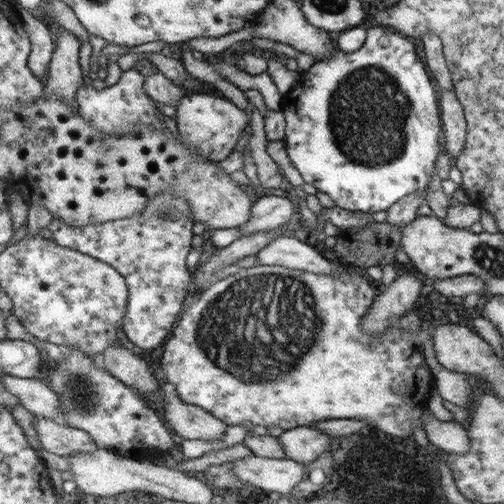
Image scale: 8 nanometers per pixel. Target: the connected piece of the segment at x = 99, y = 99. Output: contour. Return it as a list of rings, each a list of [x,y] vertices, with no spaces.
[[[134,68],[127,69],[121,74],[120,79],[111,86],[104,86],[100,90],[92,87],[90,82],[85,82],[75,96],[78,105],[78,114],[89,124],[105,134],[122,136],[124,132],[132,130],[136,124],[150,124],[159,130],[164,130],[163,120],[159,116],[159,108],[153,99],[146,93],[146,78]]]

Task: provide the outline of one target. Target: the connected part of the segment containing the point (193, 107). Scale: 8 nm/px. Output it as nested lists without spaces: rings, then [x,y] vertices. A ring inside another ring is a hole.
[[[217,92],[195,93],[185,96],[177,106],[175,121],[182,143],[192,152],[198,152],[215,161],[222,161],[237,148],[241,134],[244,134],[247,122],[252,114],[247,114]]]

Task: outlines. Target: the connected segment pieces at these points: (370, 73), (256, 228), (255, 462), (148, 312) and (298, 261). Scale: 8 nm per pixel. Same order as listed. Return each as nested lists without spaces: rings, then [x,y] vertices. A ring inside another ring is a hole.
[[[369,28],[365,42],[353,52],[345,52],[336,47],[336,52],[323,60],[315,61],[306,71],[300,73],[300,77],[293,88],[285,94],[282,110],[286,116],[285,148],[294,167],[301,174],[303,180],[317,190],[327,194],[334,204],[347,210],[359,212],[386,211],[390,206],[407,194],[420,192],[421,201],[426,198],[426,190],[430,183],[433,162],[437,158],[437,136],[441,132],[439,128],[439,116],[437,116],[437,96],[429,84],[428,72],[419,61],[421,55],[417,53],[409,38],[397,36],[397,33],[388,32],[383,28]]]
[[[291,194],[284,197],[261,196],[257,198],[250,220],[237,229],[243,233],[243,236],[277,229],[287,224],[296,215],[296,211],[296,198]]]
[[[253,455],[228,464],[245,484],[260,487],[272,497],[291,492],[301,482],[301,478],[307,476],[305,463],[289,458]]]
[[[149,204],[131,218],[117,218],[107,222],[91,223],[76,227],[60,218],[51,221],[49,229],[61,246],[81,251],[93,258],[114,266],[125,278],[130,288],[127,315],[123,318],[124,333],[130,346],[143,353],[149,352],[173,333],[177,316],[185,310],[192,273],[188,254],[194,248],[193,226],[195,221],[185,214],[161,218]]]
[[[283,236],[271,241],[258,251],[258,264],[265,266],[284,266],[315,272],[315,274],[338,274],[338,266],[321,257],[312,243],[303,243],[296,237]]]

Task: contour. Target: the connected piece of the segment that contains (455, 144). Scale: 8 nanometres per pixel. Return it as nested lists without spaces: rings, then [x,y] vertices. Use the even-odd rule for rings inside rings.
[[[453,89],[441,90],[439,95],[443,127],[443,150],[450,160],[461,152],[466,139],[466,122],[462,105],[459,105]]]

